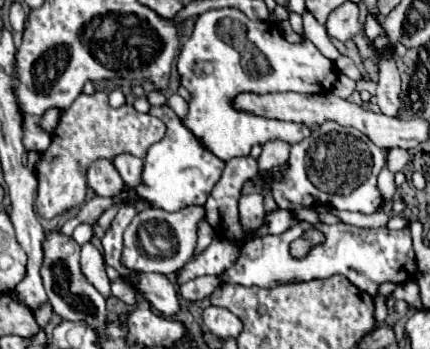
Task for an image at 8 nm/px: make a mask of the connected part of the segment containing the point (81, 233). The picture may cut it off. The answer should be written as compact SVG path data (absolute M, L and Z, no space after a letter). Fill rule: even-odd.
M83 223L75 228L72 237L75 239L75 241L77 241L77 243L79 243L79 245L83 245L90 241L92 235L93 225Z

